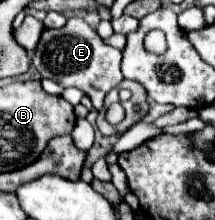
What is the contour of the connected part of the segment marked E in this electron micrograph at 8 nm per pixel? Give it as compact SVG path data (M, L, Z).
M79 17L67 19L61 29L45 29L33 55L33 67L43 79L51 79L61 87L77 87L89 95L95 109L103 107L105 95L123 81L121 75L121 51L103 43L103 39Z

